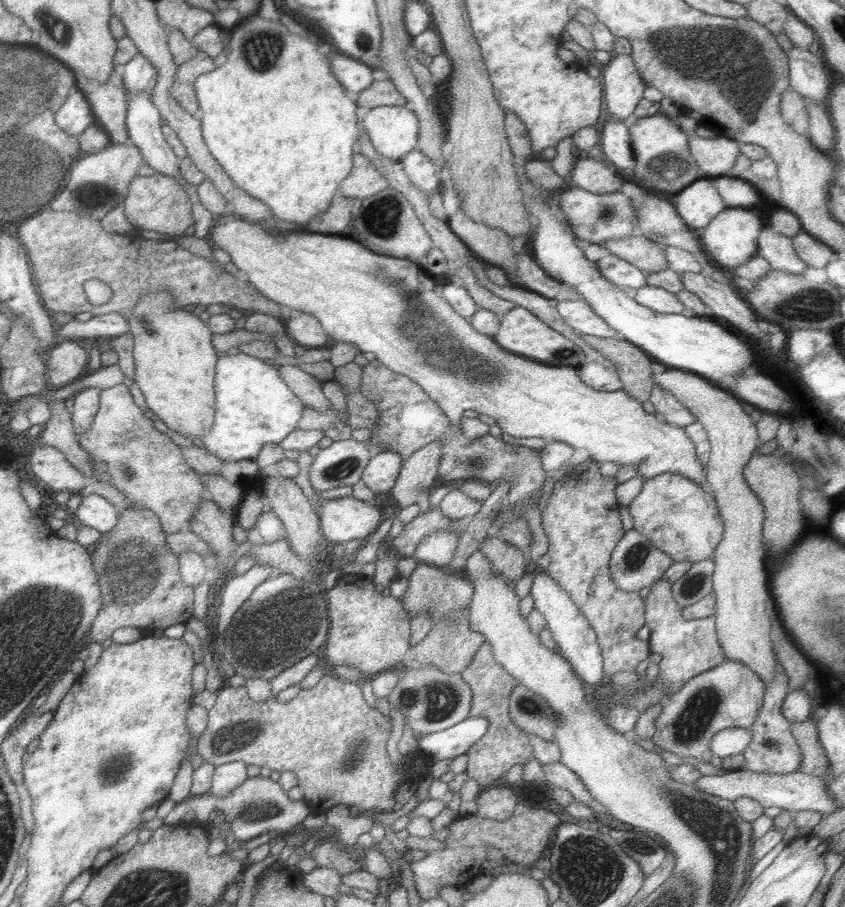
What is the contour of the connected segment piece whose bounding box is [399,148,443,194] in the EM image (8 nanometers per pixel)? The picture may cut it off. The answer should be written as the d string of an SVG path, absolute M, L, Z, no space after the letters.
M413 148L409 154L405 154L399 162L403 164L403 170L405 170L405 174L409 176L409 180L411 180L421 192L433 194L433 192L437 192L437 190L435 190L437 186L441 188L443 178L437 178L437 176L441 176L441 174L437 174L435 164L433 164L431 160L427 160L427 156L423 156L421 152L417 152L415 148Z

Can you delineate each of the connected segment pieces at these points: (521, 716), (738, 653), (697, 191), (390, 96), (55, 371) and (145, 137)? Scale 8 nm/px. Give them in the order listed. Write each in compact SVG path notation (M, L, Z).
M521 684L513 688L509 696L509 716L511 722L527 736L533 734L547 742L555 740L555 730L559 724L557 712L553 712L543 696L537 696L533 690Z
M665 370L661 374L653 374L655 386L661 386L669 394L673 394L701 424L709 440L709 462L705 464L705 480L715 492L717 510L723 520L723 540L715 548L713 562L713 592L717 596L717 610L715 610L715 626L717 626L717 640L723 648L725 660L735 660L751 668L759 674L761 682L769 686L775 676L777 668L781 666L775 652L773 652L773 634L775 634L775 612L769 608L769 592L765 588L765 542L763 542L763 522L765 522L765 506L749 488L743 476L743 468L749 462L757 442L757 428L755 422L741 410L741 404L721 390L719 386L707 384L703 378L683 372L683 370Z
M699 178L685 186L679 194L675 194L673 204L689 230L705 230L705 226L727 208L709 178Z
M375 80L355 96L355 104L371 110L377 106L407 106L407 100L397 92L391 80Z
M65 340L47 352L45 362L47 362L49 386L53 390L59 390L75 382L75 378L77 380L81 378L85 364L89 362L89 354L77 342Z
M143 92L143 94L135 94L135 96L127 96L127 118L125 118L125 126L127 126L127 134L129 134L131 144L139 148L143 162L151 170L155 170L155 174L171 176L173 180L177 180L181 176L181 170L179 170L181 158L167 144L167 140L163 136L163 130L161 130L161 120L163 118L159 116L159 110L151 104L151 92L149 94Z

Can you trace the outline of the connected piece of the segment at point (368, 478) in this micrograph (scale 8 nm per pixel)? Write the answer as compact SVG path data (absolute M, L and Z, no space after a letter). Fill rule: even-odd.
M379 452L365 466L361 482L369 490L373 490L375 494L389 492L395 486L397 478L399 478L401 466L403 466L403 458L399 454L395 454L395 452Z

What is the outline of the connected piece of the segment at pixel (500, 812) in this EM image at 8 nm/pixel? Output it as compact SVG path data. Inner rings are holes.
M495 784L491 788L481 788L477 796L477 818L487 818L495 822L509 820L517 806L517 798L505 784Z

